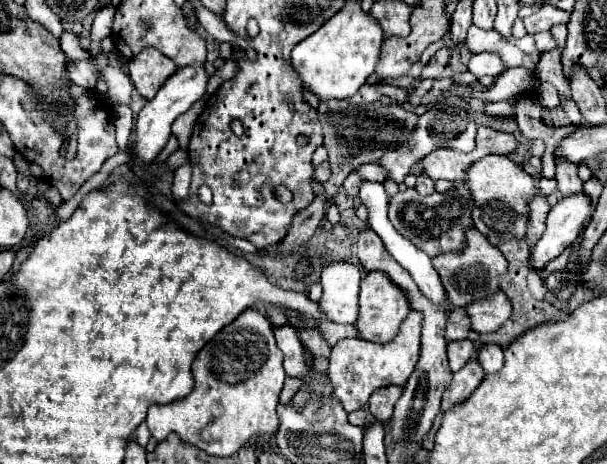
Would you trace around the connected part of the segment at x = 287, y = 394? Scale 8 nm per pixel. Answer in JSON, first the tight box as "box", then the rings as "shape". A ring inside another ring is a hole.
{"box":[279,379,303,403],"shape":[[[285,379],[285,387],[283,387],[283,391],[281,391],[281,401],[279,403],[289,403],[291,401],[291,397],[299,391],[299,385],[301,385],[303,381],[301,379]]]}

